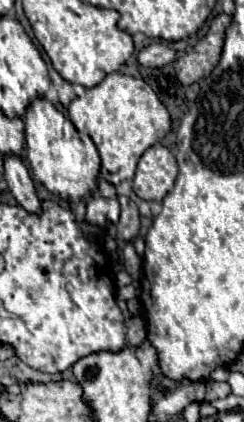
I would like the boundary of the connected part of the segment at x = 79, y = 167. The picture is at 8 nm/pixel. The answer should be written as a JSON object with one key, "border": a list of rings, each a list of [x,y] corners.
{"border":[[[46,98],[34,100],[24,116],[26,124],[26,152],[34,178],[52,194],[62,200],[80,200],[96,192],[100,178],[100,156],[87,135],[87,144],[82,142],[74,124]]]}

